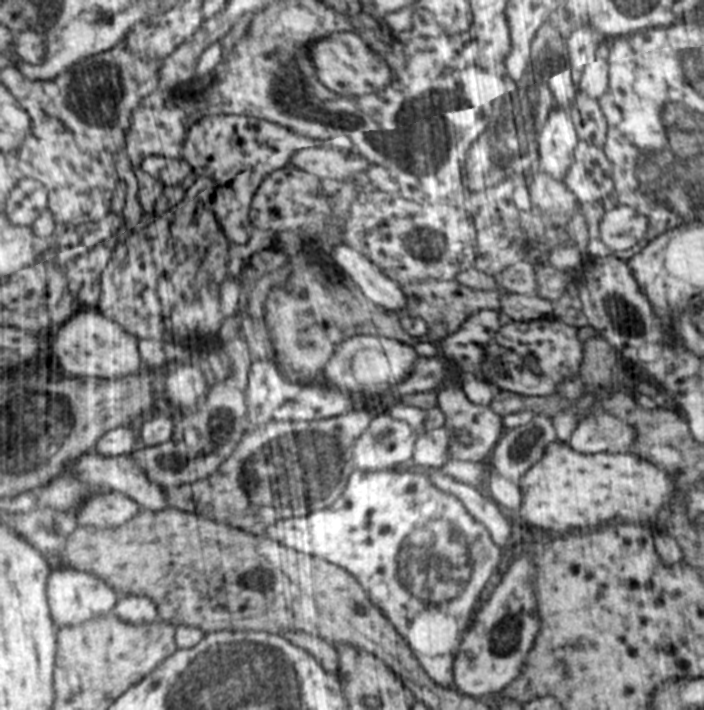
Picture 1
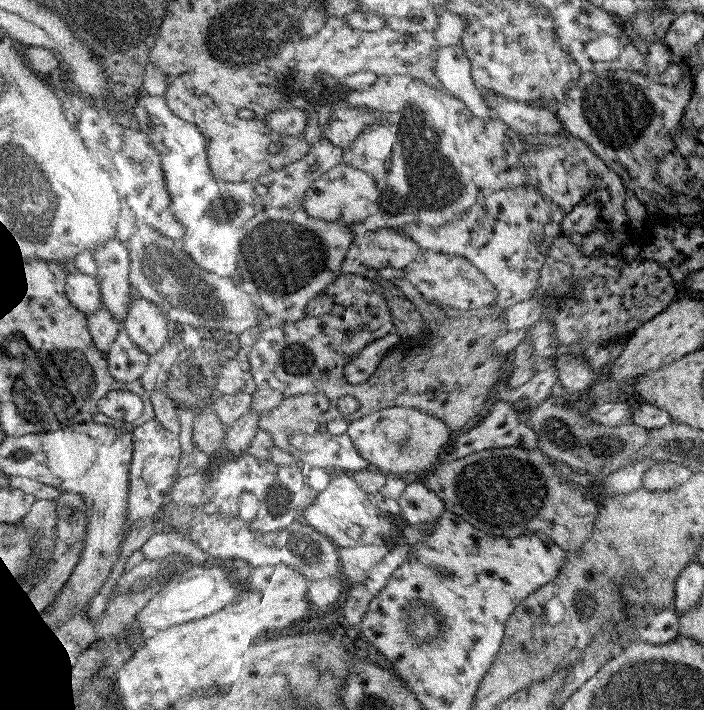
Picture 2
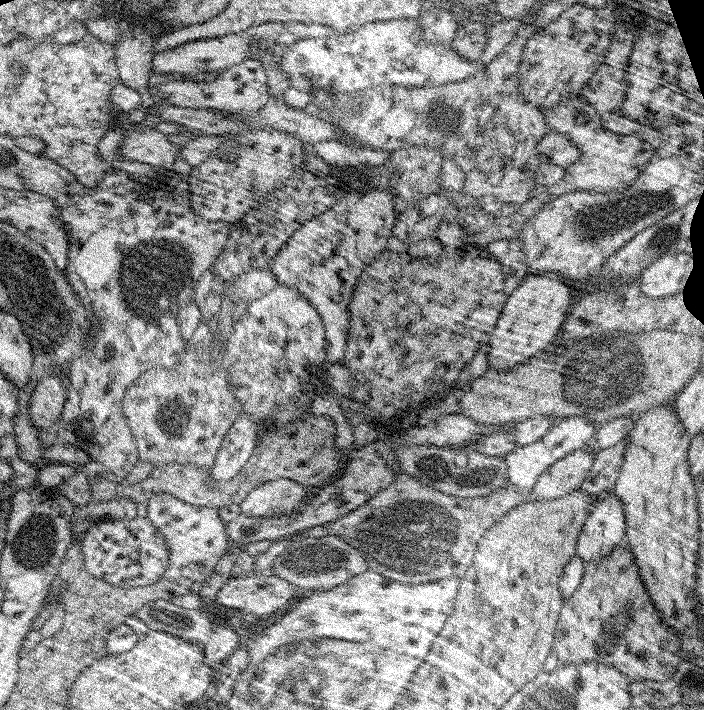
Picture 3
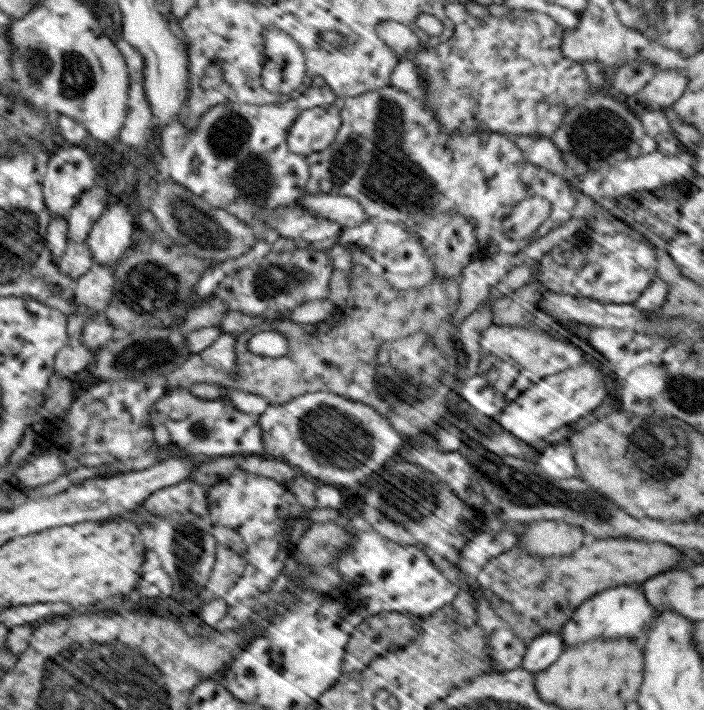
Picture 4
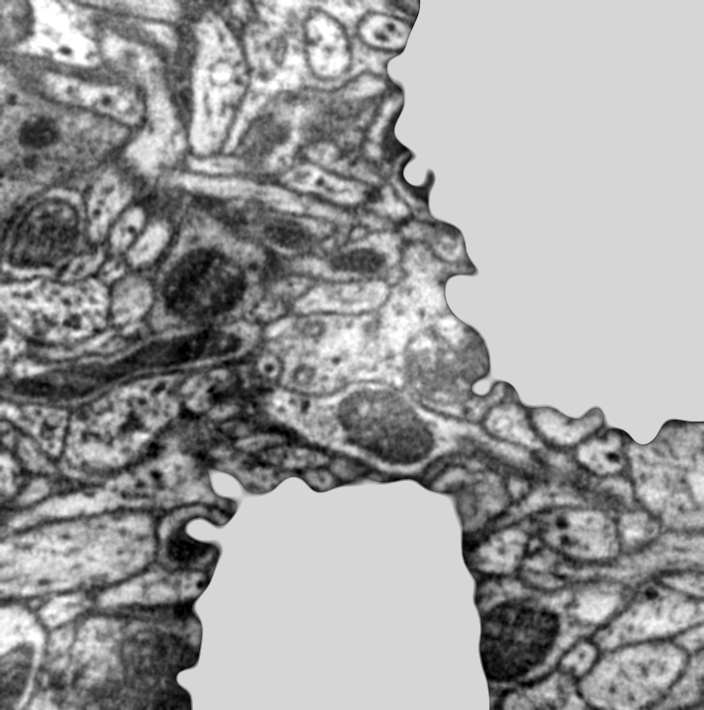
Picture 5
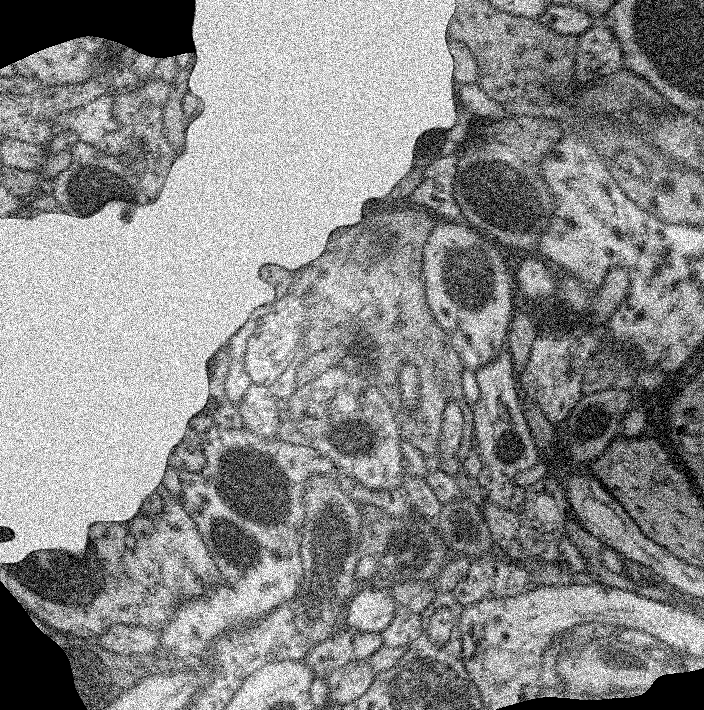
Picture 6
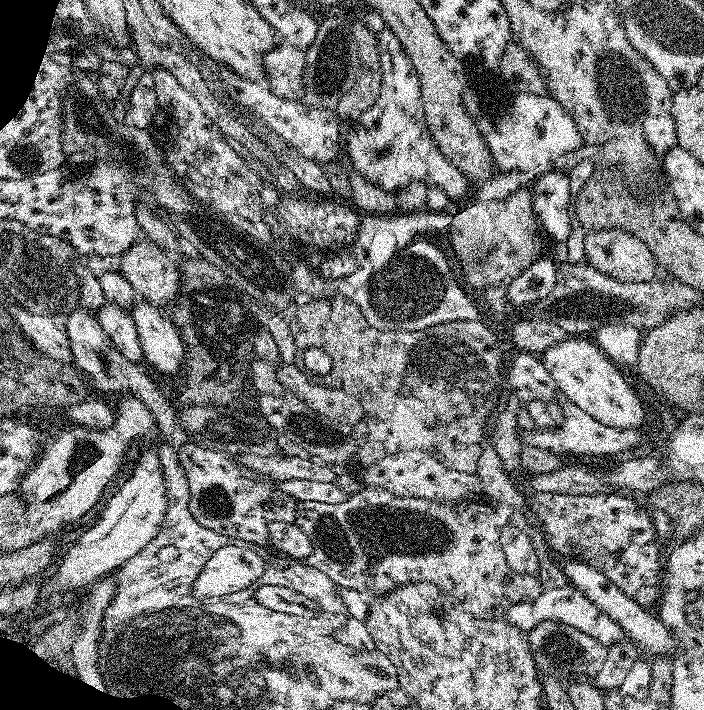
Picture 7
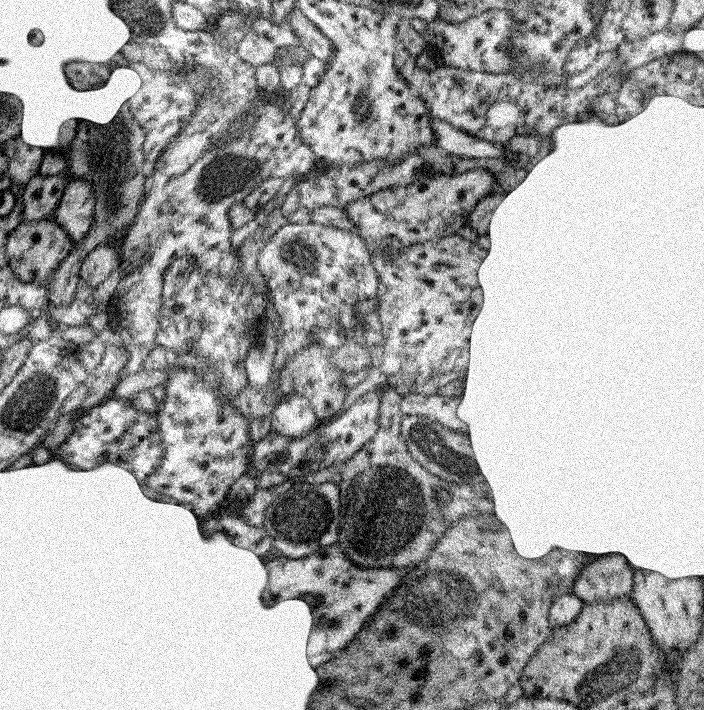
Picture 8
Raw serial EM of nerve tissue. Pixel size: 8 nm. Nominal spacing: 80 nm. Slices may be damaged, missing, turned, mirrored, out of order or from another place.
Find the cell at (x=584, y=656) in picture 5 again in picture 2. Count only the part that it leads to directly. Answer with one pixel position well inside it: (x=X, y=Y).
(x=689, y=588)

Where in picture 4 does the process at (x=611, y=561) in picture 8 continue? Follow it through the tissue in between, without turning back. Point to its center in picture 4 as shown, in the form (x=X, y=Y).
(x=620, y=612)

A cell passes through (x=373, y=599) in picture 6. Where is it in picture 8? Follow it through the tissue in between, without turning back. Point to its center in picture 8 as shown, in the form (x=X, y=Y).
(x=74, y=210)

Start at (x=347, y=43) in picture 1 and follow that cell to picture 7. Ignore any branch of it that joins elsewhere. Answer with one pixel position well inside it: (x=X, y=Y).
(x=290, y=540)

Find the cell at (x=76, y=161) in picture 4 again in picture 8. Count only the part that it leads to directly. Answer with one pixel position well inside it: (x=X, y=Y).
(x=24, y=156)

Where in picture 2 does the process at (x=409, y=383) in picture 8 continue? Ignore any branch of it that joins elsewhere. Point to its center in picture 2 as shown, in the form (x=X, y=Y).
(x=598, y=299)

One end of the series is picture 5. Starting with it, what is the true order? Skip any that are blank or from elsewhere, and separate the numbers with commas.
5, 7, 4, 6, 2, 1, 3, 8

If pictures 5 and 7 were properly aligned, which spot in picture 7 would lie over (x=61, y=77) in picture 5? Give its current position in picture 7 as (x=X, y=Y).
(x=28, y=414)

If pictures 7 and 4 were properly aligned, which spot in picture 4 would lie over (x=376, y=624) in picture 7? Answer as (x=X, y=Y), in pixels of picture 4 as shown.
(x=413, y=72)

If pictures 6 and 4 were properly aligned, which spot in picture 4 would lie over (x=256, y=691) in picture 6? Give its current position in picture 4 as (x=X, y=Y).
(x=107, y=67)

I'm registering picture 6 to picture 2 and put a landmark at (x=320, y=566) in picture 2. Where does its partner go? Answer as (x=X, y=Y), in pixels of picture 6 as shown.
(x=601, y=412)

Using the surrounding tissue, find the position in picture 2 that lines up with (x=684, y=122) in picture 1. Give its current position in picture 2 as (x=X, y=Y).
(x=15, y=346)

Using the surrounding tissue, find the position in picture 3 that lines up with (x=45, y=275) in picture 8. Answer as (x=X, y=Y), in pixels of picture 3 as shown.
(x=1, y=418)

